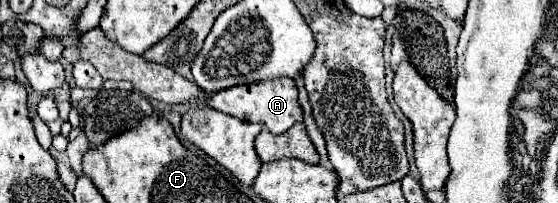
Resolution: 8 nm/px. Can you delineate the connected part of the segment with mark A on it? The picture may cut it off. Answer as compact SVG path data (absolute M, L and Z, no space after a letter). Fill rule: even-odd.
M290 78L232 86L222 92L214 92L206 104L218 112L230 114L230 116L246 120L246 122L262 122L272 134L282 134L288 128L292 128L296 122L302 122L302 108L298 104L298 90L296 90L294 80L290 80Z

